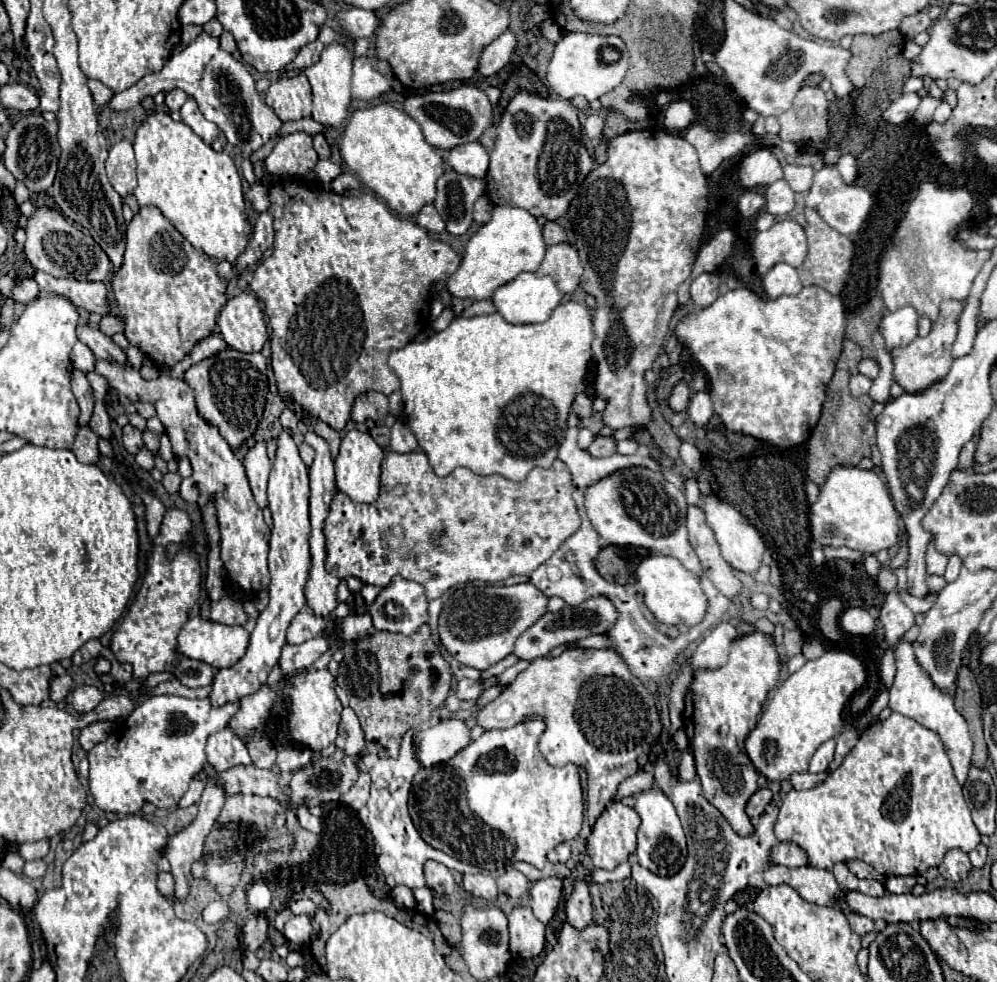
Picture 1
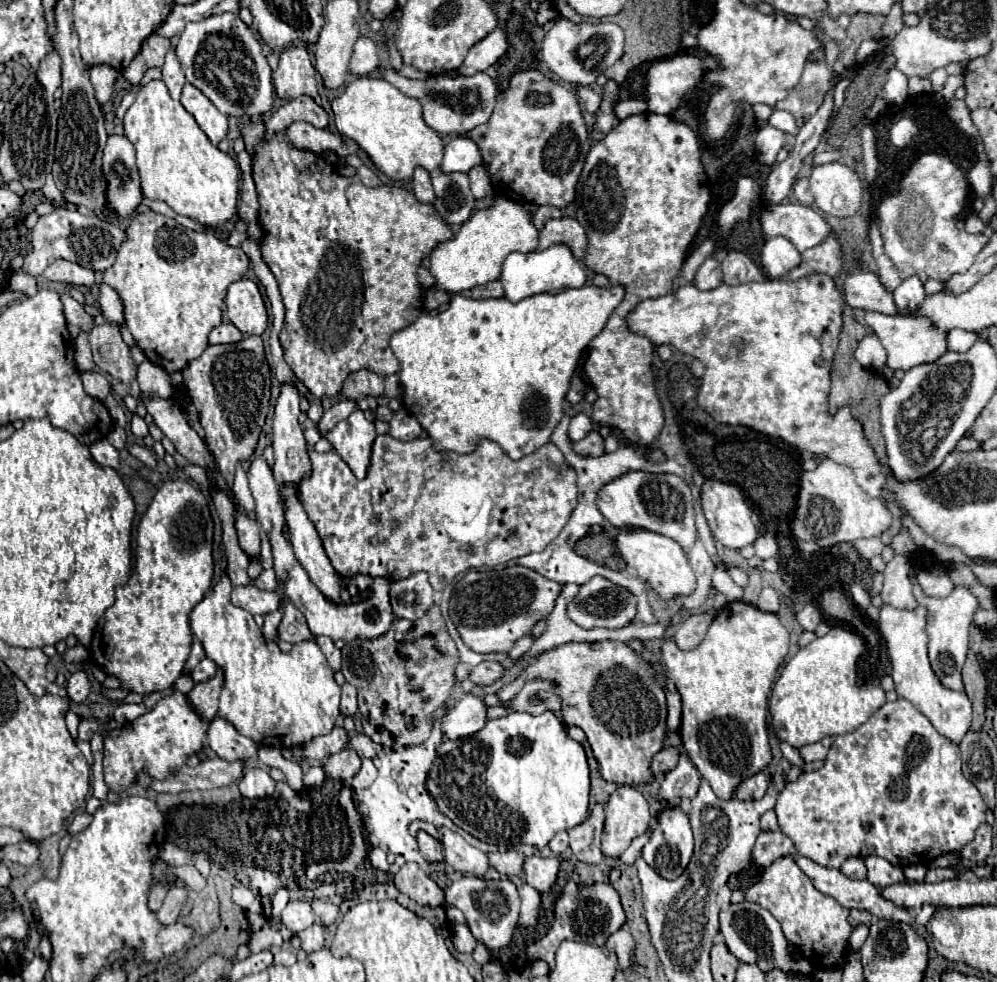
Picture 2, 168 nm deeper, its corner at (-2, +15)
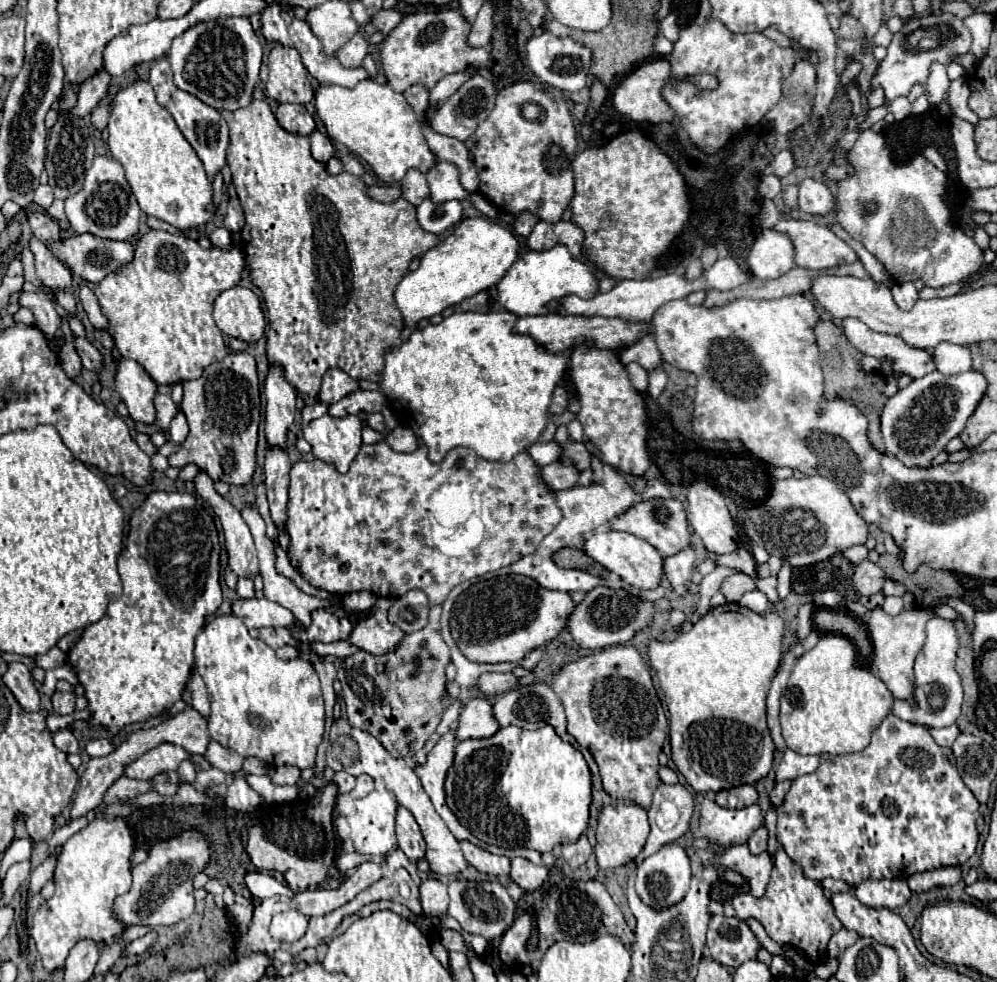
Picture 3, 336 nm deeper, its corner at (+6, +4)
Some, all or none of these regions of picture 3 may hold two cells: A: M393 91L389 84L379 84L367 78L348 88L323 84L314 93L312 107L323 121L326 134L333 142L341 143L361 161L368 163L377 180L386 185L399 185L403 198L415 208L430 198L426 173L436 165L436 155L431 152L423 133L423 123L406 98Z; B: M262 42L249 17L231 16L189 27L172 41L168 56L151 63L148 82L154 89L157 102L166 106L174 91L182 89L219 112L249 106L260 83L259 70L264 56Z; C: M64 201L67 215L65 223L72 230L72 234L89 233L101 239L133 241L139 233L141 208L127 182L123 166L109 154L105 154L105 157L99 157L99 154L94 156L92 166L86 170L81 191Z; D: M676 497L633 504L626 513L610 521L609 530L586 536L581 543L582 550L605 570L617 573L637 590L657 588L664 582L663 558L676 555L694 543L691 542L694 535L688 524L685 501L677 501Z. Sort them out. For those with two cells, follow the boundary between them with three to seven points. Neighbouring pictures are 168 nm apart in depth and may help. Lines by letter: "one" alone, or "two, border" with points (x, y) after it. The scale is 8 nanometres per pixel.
A: two, border (425, 174), (416, 168), (411, 168), (400, 180), (399, 184)
B: two, border (168, 56), (173, 81), (178, 88)
C: one
D: two, border (609, 529), (630, 532), (643, 538), (664, 556)

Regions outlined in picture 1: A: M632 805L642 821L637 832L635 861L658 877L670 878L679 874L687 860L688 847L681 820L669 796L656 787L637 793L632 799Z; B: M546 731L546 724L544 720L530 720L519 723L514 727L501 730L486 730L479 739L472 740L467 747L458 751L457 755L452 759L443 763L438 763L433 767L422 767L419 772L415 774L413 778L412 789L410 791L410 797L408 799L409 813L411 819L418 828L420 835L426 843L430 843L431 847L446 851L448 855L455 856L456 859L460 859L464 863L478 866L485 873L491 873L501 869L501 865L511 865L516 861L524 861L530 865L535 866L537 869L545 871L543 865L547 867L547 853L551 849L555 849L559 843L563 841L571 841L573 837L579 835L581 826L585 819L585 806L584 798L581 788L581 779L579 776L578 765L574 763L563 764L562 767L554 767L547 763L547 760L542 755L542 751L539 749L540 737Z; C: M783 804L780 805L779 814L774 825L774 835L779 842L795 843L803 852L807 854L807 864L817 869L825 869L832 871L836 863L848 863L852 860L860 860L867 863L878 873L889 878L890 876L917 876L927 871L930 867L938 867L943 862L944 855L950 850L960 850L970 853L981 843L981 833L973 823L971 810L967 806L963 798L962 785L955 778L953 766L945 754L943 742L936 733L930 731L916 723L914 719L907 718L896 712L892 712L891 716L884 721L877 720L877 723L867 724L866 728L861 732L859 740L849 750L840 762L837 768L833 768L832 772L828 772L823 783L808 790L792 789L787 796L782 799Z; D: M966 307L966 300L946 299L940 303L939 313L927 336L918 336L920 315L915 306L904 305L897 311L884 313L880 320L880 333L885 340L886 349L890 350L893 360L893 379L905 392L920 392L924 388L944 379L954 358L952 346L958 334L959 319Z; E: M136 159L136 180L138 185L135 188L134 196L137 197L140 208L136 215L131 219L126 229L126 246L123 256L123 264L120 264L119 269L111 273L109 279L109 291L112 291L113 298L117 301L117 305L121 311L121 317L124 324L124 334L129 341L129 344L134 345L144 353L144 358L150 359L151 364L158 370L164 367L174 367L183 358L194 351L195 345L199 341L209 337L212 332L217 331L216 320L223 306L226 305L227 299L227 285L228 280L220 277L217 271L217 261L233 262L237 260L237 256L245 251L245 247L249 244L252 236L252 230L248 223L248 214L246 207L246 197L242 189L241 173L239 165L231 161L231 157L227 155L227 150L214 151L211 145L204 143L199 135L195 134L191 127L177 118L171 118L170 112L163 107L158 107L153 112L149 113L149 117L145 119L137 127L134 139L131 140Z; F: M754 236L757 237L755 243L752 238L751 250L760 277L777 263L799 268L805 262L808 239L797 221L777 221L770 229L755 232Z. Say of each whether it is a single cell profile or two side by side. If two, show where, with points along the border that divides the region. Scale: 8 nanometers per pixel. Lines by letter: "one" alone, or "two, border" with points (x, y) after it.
A: one
B: one
C: one
D: two, border (917, 335), (907, 344), (893, 347), (890, 350)
E: two, border (140, 207), (154, 206), (198, 250), (201, 250), (216, 261)
F: one

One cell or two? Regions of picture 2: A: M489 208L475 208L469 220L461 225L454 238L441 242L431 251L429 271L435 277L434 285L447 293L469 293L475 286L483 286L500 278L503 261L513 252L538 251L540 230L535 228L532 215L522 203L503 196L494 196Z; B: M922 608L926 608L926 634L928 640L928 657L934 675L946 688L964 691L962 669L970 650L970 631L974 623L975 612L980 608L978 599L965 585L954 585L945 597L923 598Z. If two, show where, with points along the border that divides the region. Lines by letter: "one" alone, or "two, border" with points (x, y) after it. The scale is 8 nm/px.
A: one
B: one

